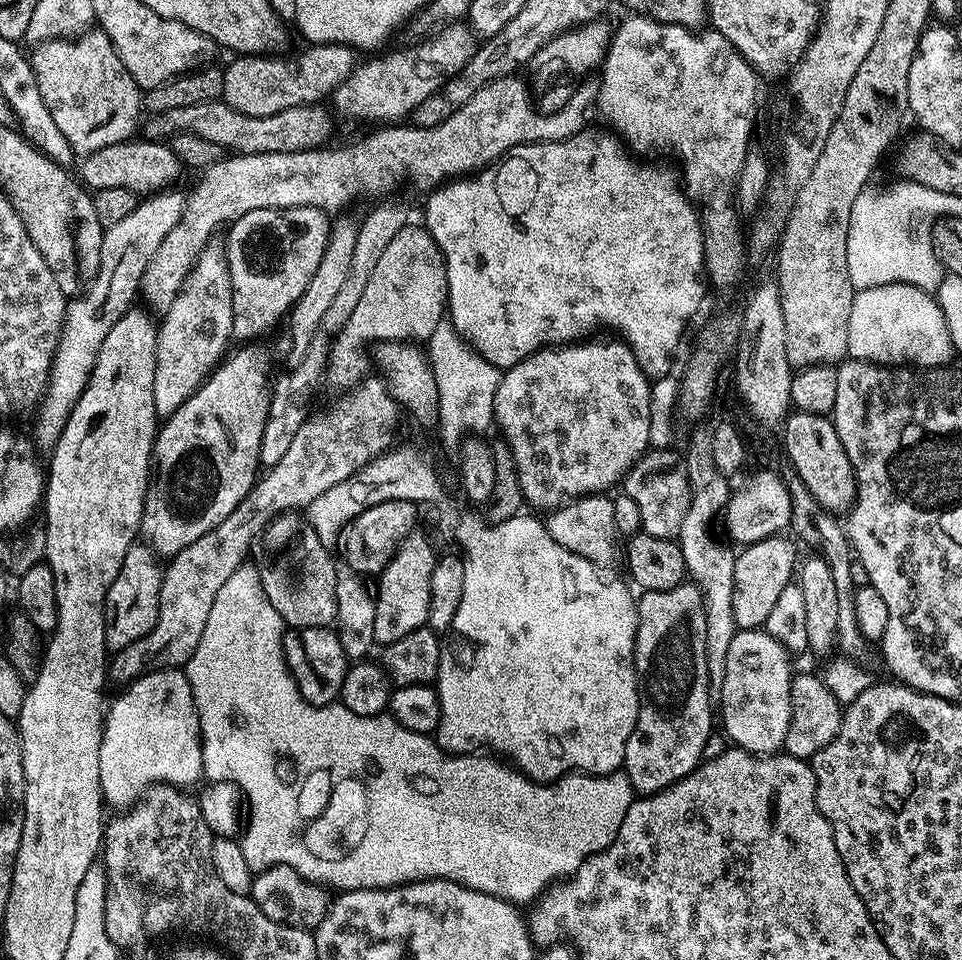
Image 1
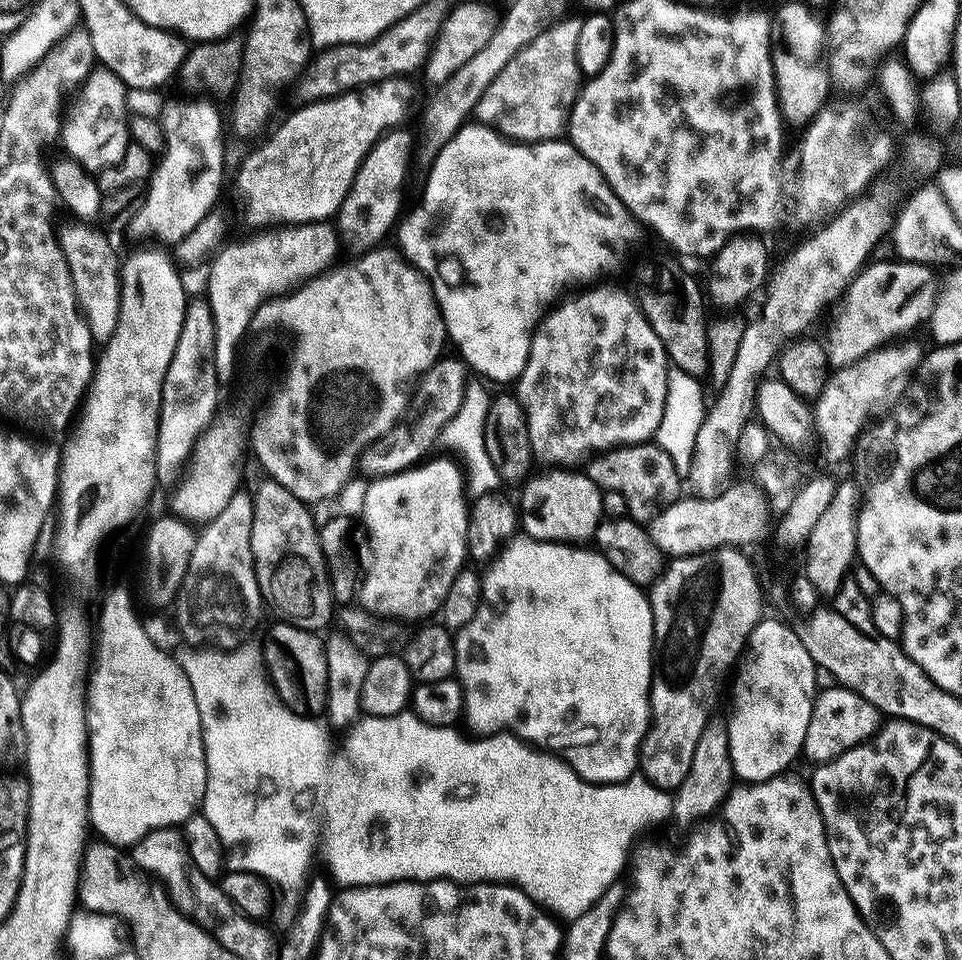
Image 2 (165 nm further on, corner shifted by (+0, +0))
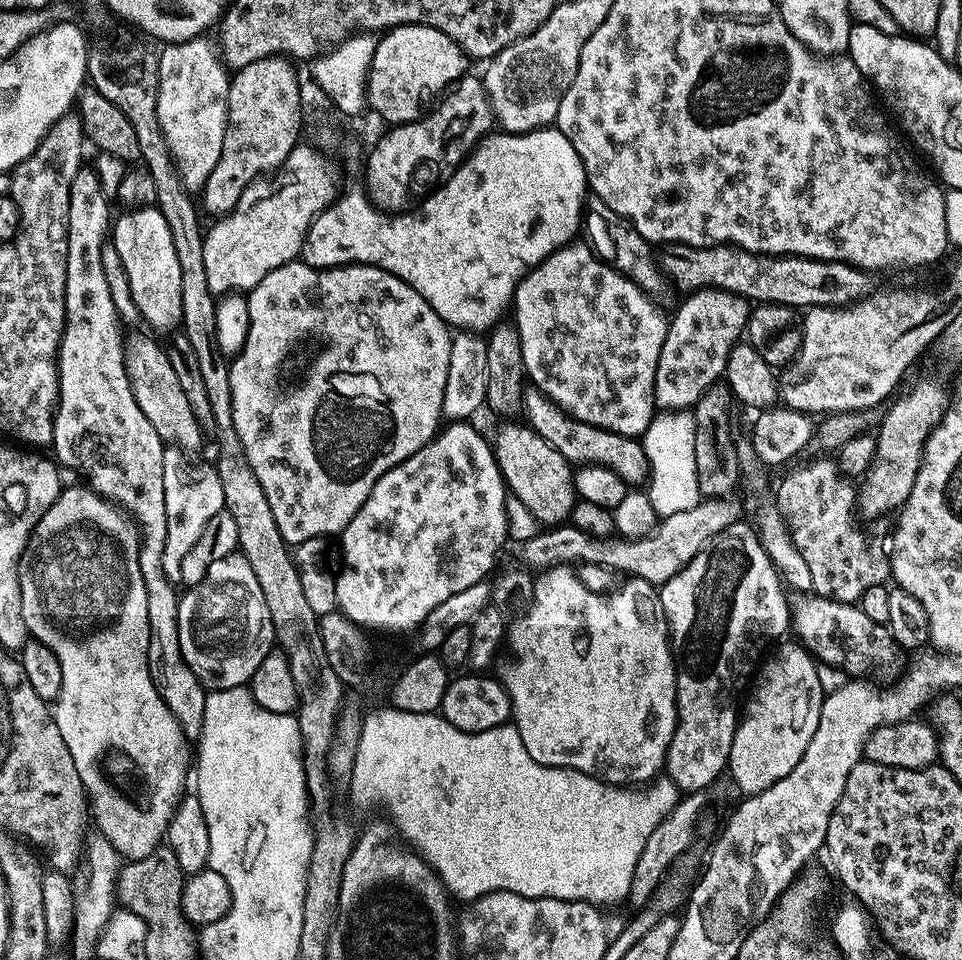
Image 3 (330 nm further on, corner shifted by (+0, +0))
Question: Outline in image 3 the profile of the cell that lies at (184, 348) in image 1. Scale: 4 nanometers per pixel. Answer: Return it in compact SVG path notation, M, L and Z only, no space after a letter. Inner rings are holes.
M215 463L172 464L164 466L164 489L166 490L166 550L162 550L162 568L166 574L176 578L180 575L182 558L198 540L206 522L214 514L224 511L222 482L216 473Z

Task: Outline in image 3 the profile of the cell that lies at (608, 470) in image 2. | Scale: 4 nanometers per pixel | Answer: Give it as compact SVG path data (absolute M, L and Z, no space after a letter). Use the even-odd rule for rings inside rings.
M535 386L525 387L522 412L525 417L528 415L527 427L533 428L546 442L550 442L550 446L554 446L554 450L558 450L558 454L562 454L569 464L601 464L604 468L614 470L614 474L618 474L618 478L625 480L629 486L640 486L647 481L649 471L646 450L637 437L623 436L582 422L553 404L552 399Z

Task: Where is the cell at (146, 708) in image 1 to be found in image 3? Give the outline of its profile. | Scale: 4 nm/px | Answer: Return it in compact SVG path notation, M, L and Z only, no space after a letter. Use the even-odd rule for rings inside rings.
M81 486L81 488L65 487L59 498L50 506L50 510L46 510L46 514L42 514L42 518L36 524L24 552L20 555L20 565L18 566L18 582L22 586L22 618L26 618L28 635L31 639L40 640L46 646L50 646L50 650L54 650L54 654L62 666L62 690L54 701L54 715L58 730L62 733L62 742L66 742L66 750L70 750L70 758L74 758L74 767L78 769L78 778L82 778L82 786L90 801L91 819L94 824L96 820L97 826L100 827L99 835L114 845L121 857L127 858L129 861L146 858L156 848L161 847L168 831L170 818L185 795L184 783L187 780L189 783L190 765L194 760L193 753L188 753L189 737L185 736L182 726L178 726L178 718L174 718L174 714L170 714L166 702L162 702L162 698L150 678L148 647L150 646L152 631L150 630L150 618L146 614L146 582L142 582L142 570L138 562L140 538L141 535L135 523L115 504L105 500L104 497L87 486ZM111 748L116 752L121 752L124 756L129 756L133 766L140 771L140 776L144 779L145 786L148 787L148 801L145 802L144 808L138 801L131 800L126 793L119 792L104 777L104 768L100 765L100 759Z

